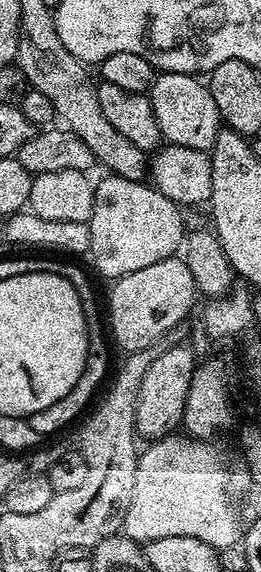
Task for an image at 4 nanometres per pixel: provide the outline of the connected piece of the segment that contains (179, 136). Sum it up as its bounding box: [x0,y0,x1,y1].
[150,72,221,149]

